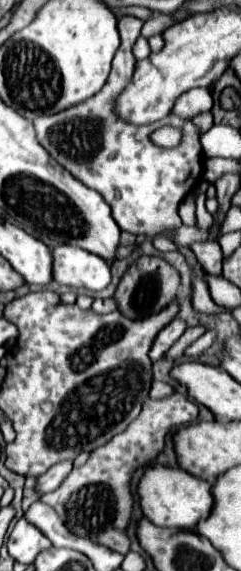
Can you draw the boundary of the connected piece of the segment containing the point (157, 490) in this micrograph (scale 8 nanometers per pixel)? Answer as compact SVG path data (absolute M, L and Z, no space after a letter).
M155 465L145 469L145 473L141 475L137 483L137 495L139 495L139 505L145 517L149 517L159 527L195 531L197 523L205 519L213 507L211 485L207 481L193 477L183 469L167 467L167 465Z

